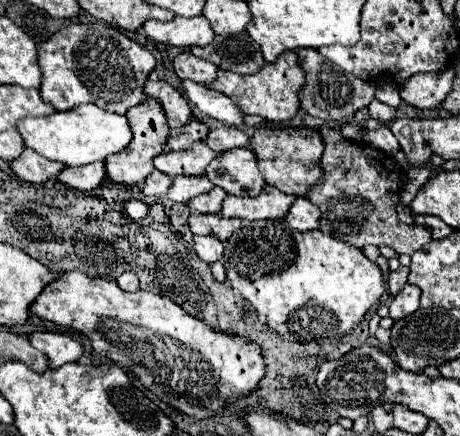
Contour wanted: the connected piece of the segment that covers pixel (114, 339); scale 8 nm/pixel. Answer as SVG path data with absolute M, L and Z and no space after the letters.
M85 272L57 274L57 278L51 284L47 284L43 292L37 296L37 302L31 304L31 312L37 314L41 320L49 320L53 324L83 332L91 340L93 350L99 356L109 358L121 370L135 376L159 400L197 420L217 414L221 406L229 402L231 394L247 394L257 390L259 380L265 376L265 362L261 358L261 348L257 344L209 328L203 320L183 312L167 296L143 290L129 294L121 290L117 282L89 278Z

